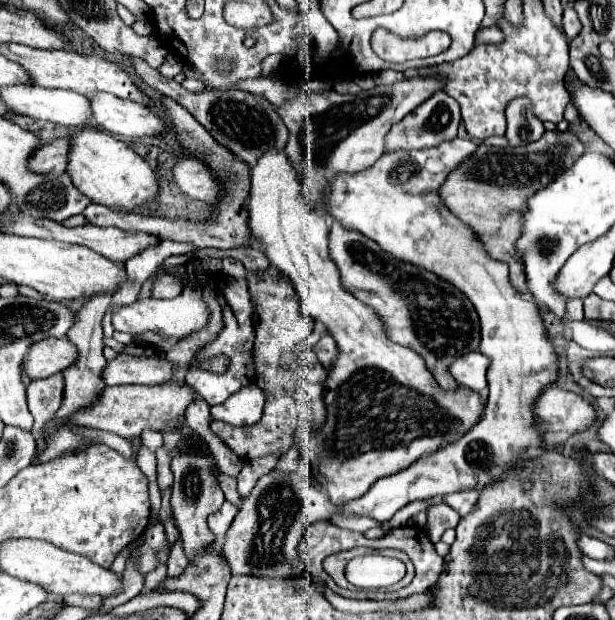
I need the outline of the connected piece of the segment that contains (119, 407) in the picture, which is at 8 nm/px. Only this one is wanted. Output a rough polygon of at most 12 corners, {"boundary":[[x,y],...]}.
{"boundary":[[112,386],[72,416],[128,440],[180,428],[190,386]]}

